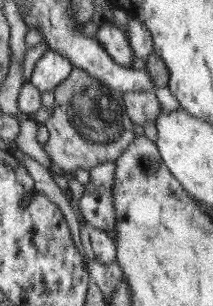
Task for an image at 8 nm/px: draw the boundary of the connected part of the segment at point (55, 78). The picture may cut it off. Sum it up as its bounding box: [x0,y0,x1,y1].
[27,49,73,93]

